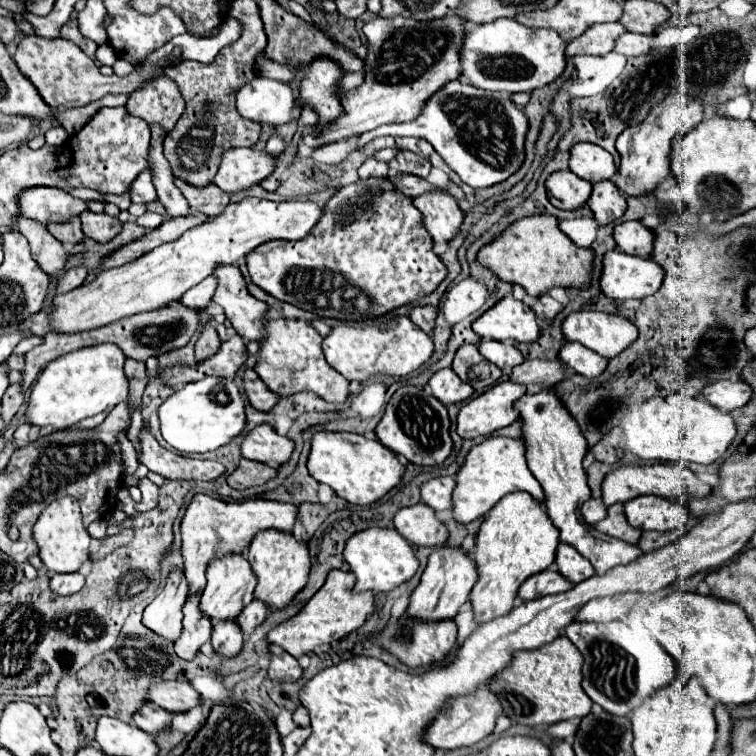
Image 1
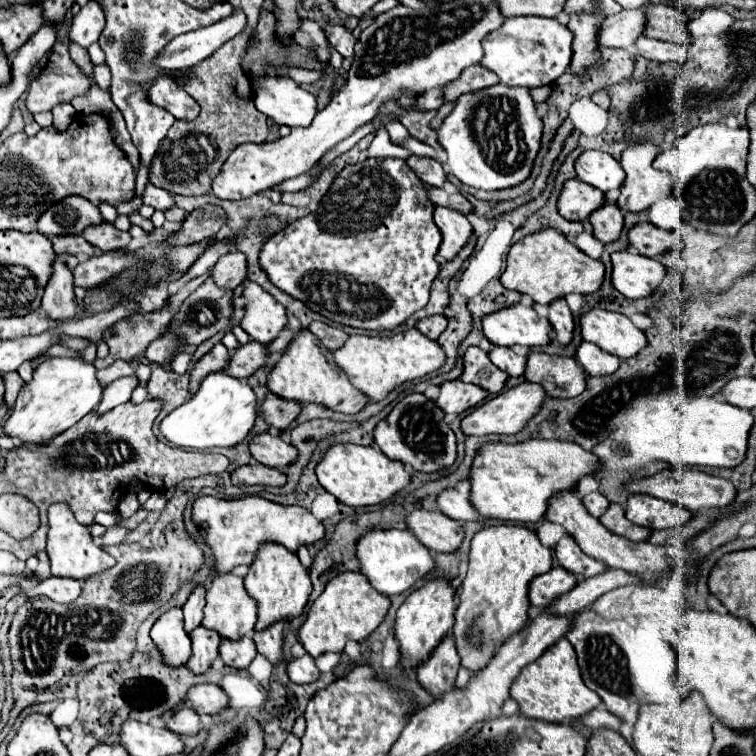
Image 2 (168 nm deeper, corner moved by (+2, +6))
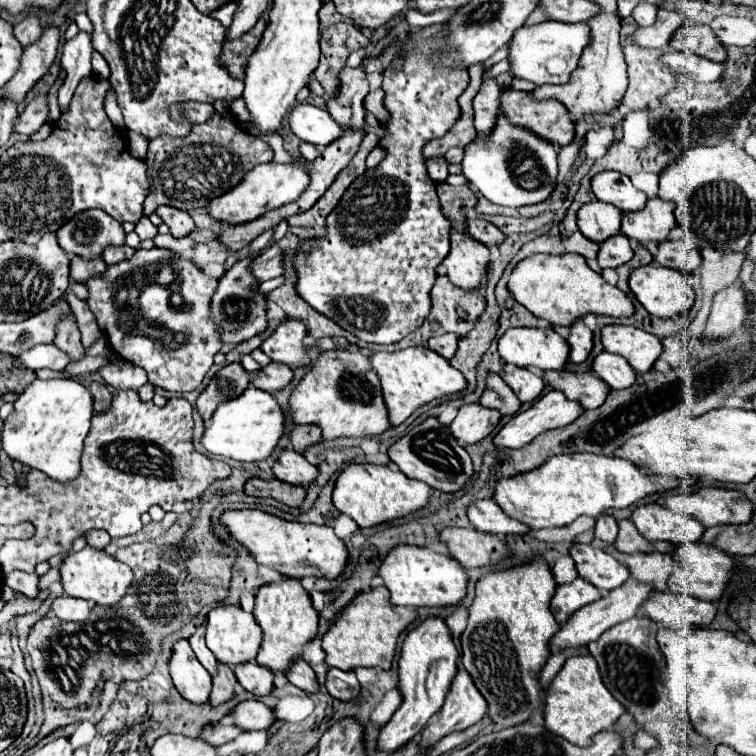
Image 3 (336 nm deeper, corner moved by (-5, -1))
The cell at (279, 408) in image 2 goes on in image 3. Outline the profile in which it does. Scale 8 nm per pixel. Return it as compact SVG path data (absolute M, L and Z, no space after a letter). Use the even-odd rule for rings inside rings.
M296 425L292 431L292 445L298 453L304 453L308 447L322 443L322 431L312 425Z

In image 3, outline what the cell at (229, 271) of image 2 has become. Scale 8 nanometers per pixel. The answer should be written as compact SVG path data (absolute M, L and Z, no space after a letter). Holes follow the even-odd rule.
M272 245L268 247L262 255L258 255L254 261L252 261L252 273L254 277L262 283L262 281L268 281L268 279L274 279L274 277L280 277L284 273L284 251L282 247L278 245Z

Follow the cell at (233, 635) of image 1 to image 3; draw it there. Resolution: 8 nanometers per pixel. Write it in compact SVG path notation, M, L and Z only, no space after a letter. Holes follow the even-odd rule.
M242 663L240 667L234 669L234 675L238 679L238 683L252 693L254 697L266 697L272 691L272 679L274 675L270 671L264 671L264 667L260 667L258 663Z

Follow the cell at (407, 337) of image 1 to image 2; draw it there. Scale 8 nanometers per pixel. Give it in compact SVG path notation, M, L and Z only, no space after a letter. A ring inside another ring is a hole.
M409 328L393 336L353 334L341 348L333 350L333 360L349 376L355 388L359 388L371 400L383 400L387 392L401 382L421 378L441 368L445 362L445 354L435 340L425 338L421 332L417 332L417 328Z

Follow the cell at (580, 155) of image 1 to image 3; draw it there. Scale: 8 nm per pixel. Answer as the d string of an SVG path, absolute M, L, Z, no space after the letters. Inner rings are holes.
M616 171L598 173L592 179L592 189L598 201L618 207L622 213L642 211L646 207L646 193L638 191L632 181Z

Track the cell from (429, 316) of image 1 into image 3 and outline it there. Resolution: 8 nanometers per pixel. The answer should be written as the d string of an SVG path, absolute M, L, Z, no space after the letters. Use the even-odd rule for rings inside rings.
M440 335L428 341L428 349L436 351L444 359L452 359L456 353L456 347L458 347L458 335Z

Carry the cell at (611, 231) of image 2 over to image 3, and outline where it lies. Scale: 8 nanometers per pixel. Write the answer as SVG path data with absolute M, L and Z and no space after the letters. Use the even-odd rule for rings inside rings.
M616 235L616 239L610 239L608 243L600 243L600 255L598 263L602 269L616 269L632 259L632 247L624 235Z

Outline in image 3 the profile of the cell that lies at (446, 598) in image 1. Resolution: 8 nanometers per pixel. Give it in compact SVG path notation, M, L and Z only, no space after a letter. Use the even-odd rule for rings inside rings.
M426 619L422 625L412 629L402 645L402 655L398 661L398 671L400 671L400 683L398 689L402 693L402 705L398 711L392 715L392 719L382 727L378 735L376 749L378 751L396 751L402 745L406 745L414 735L418 735L428 719L442 709L444 699L448 695L450 683L456 675L456 645L448 633L446 621L442 619Z

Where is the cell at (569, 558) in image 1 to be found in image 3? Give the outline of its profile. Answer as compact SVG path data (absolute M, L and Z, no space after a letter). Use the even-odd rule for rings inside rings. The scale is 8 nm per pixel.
M574 543L570 555L576 563L580 577L602 591L612 591L630 577L628 567L600 547Z

